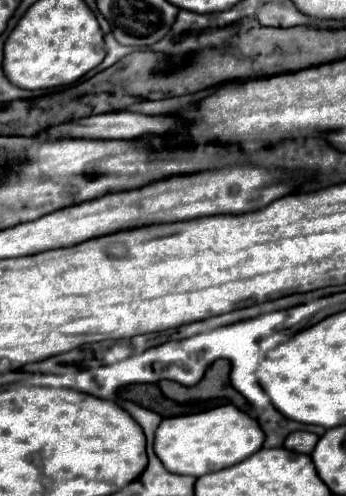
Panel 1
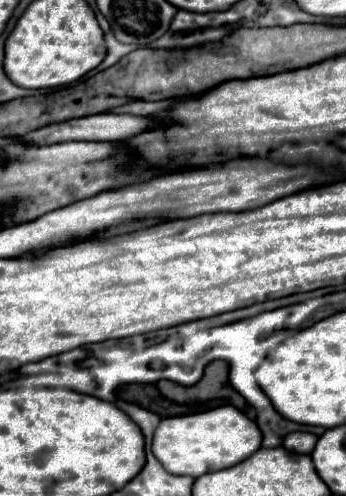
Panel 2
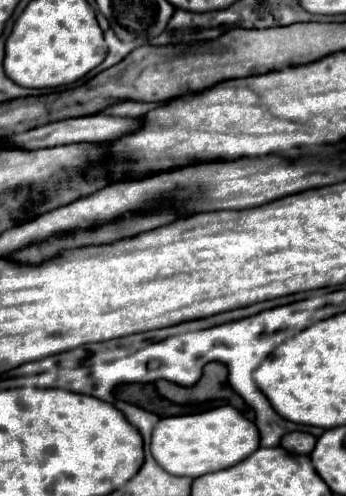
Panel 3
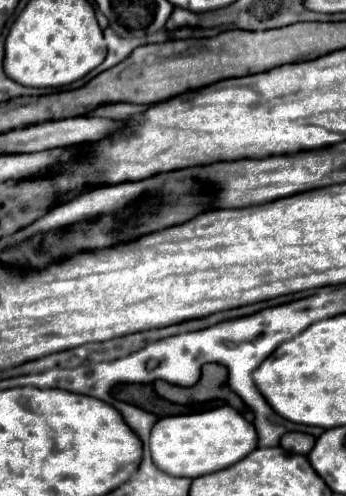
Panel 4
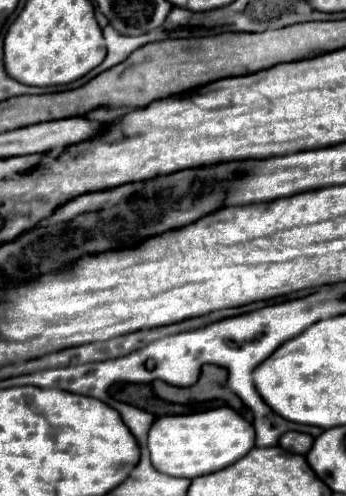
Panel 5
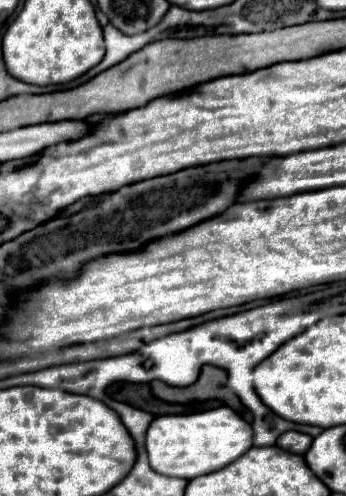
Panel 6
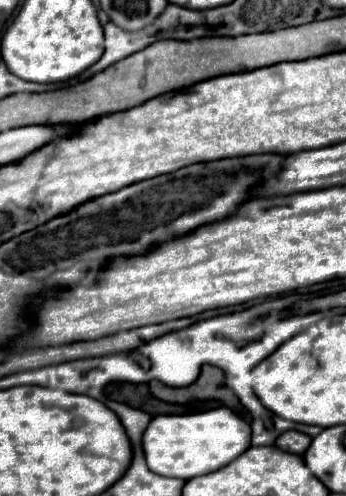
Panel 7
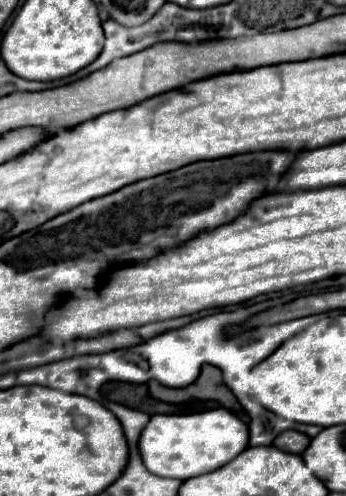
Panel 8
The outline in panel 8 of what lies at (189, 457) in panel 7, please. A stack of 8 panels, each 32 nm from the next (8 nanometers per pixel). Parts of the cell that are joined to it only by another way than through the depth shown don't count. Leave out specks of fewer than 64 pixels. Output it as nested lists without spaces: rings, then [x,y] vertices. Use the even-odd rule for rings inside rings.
[[[226,408],[194,414],[154,414],[140,434],[138,450],[144,466],[162,478],[188,480],[234,460],[248,446],[248,426]]]

